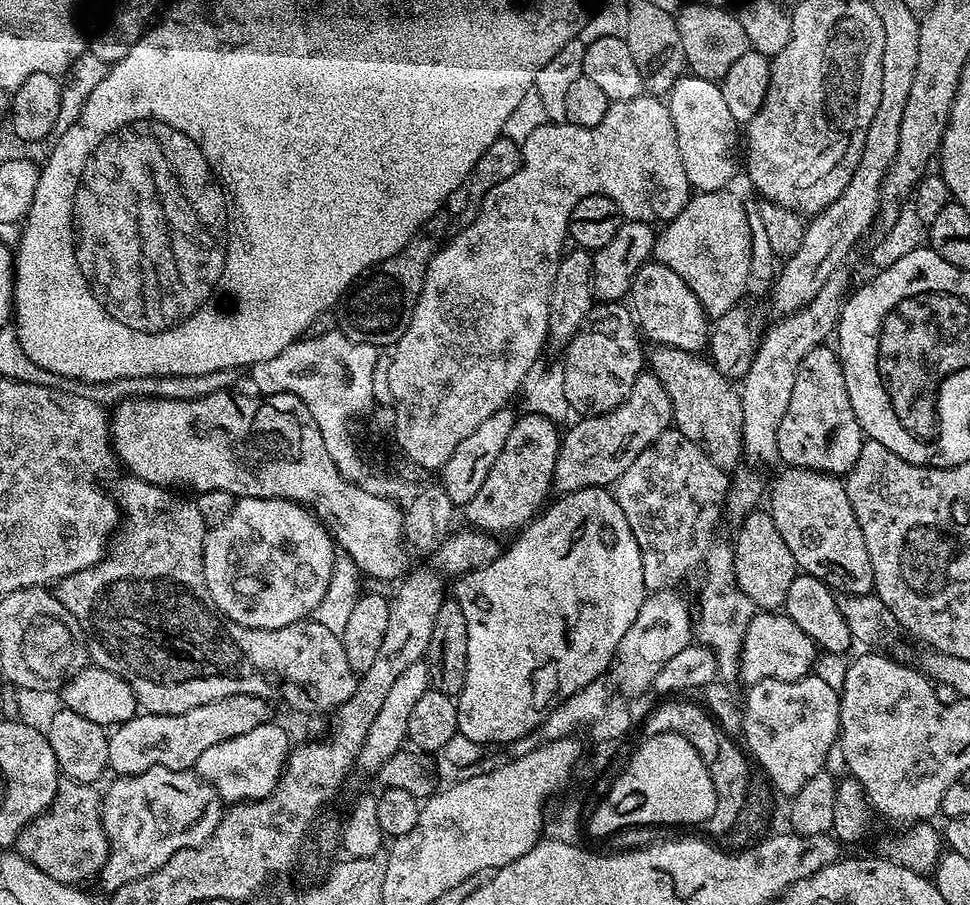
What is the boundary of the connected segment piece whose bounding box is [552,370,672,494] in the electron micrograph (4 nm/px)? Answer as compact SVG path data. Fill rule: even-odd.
M645 370L640 373L634 386L630 386L630 394L626 394L626 398L617 408L606 414L585 416L575 422L577 424L569 432L563 433L552 475L555 491L560 494L577 492L583 488L615 485L616 480L622 478L622 474L626 474L630 462L634 462L634 458L638 458L638 454L642 454L642 450L646 450L646 446L650 446L650 442L654 442L670 427L672 407L670 406L670 398L664 392L662 382L658 382L658 378L652 371Z

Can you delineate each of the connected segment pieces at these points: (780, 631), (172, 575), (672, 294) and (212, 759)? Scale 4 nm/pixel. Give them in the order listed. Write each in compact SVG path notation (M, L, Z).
M760 610L746 630L740 651L739 679L751 686L763 680L801 680L815 669L818 647L790 617L780 610Z
M124 474L124 477L110 488L110 495L120 508L122 517L114 543L107 549L104 559L97 562L95 566L78 570L78 574L70 574L62 578L55 585L54 594L60 599L62 606L66 606L66 610L70 610L74 618L78 618L82 630L90 641L91 663L95 667L105 668L121 676L134 690L136 703L145 713L154 716L186 714L186 710L194 710L194 706L206 706L206 702L218 702L218 698L230 698L234 694L250 694L269 702L281 700L286 707L297 708L300 712L324 714L320 712L326 711L327 708L335 710L350 699L356 689L358 673L350 666L350 662L346 662L346 650L342 646L340 637L326 630L325 626L320 625L316 619L305 618L281 628L247 628L226 618L216 609L216 603L210 598L210 590L206 586L204 577L204 543L209 528L202 522L202 514L198 514L198 506L195 502L191 499L183 500L180 497L183 495L168 488L159 488L157 484L139 480L131 474Z
M645 262L636 271L636 277L632 279L630 307L645 341L653 340L651 343L656 346L697 354L709 347L710 317L704 313L702 302L698 302L694 290L690 290L690 286L670 270L670 266Z
M269 722L254 726L254 730L250 730L246 734L238 734L238 738L218 742L218 746L210 746L210 750L206 750L200 755L194 771L201 780L205 780L220 795L221 801L227 802L229 805L242 804L245 800L261 800L272 793L276 780L284 773L284 763L288 760L290 751L288 736L284 733L283 726L276 723Z

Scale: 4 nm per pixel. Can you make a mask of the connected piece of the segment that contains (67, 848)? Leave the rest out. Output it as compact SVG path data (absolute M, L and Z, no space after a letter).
M61 779L54 802L41 816L35 816L16 839L15 851L46 870L50 878L63 884L83 885L83 880L99 877L108 857L108 839L102 822L102 792L96 784Z

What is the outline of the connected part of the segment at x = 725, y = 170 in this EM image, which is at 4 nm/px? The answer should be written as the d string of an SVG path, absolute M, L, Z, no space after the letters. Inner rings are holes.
M686 74L672 87L666 103L674 122L689 187L699 192L727 189L736 172L740 125L731 117L719 83Z

